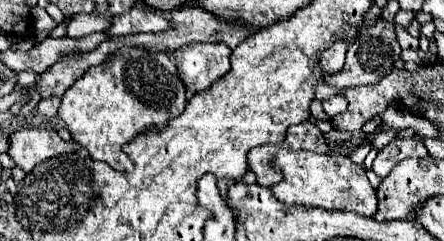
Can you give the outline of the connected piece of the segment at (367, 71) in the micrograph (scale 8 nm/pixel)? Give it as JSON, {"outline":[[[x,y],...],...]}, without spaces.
{"outline":[[[380,18],[380,22],[376,26],[370,28],[362,28],[358,32],[358,36],[354,38],[354,44],[348,46],[346,52],[346,64],[340,72],[324,76],[324,84],[330,88],[338,88],[338,90],[346,90],[350,86],[362,86],[362,84],[374,84],[380,82],[386,74],[392,72],[394,62],[400,56],[400,46],[396,42],[396,34],[394,34],[394,24],[386,22]]]}

